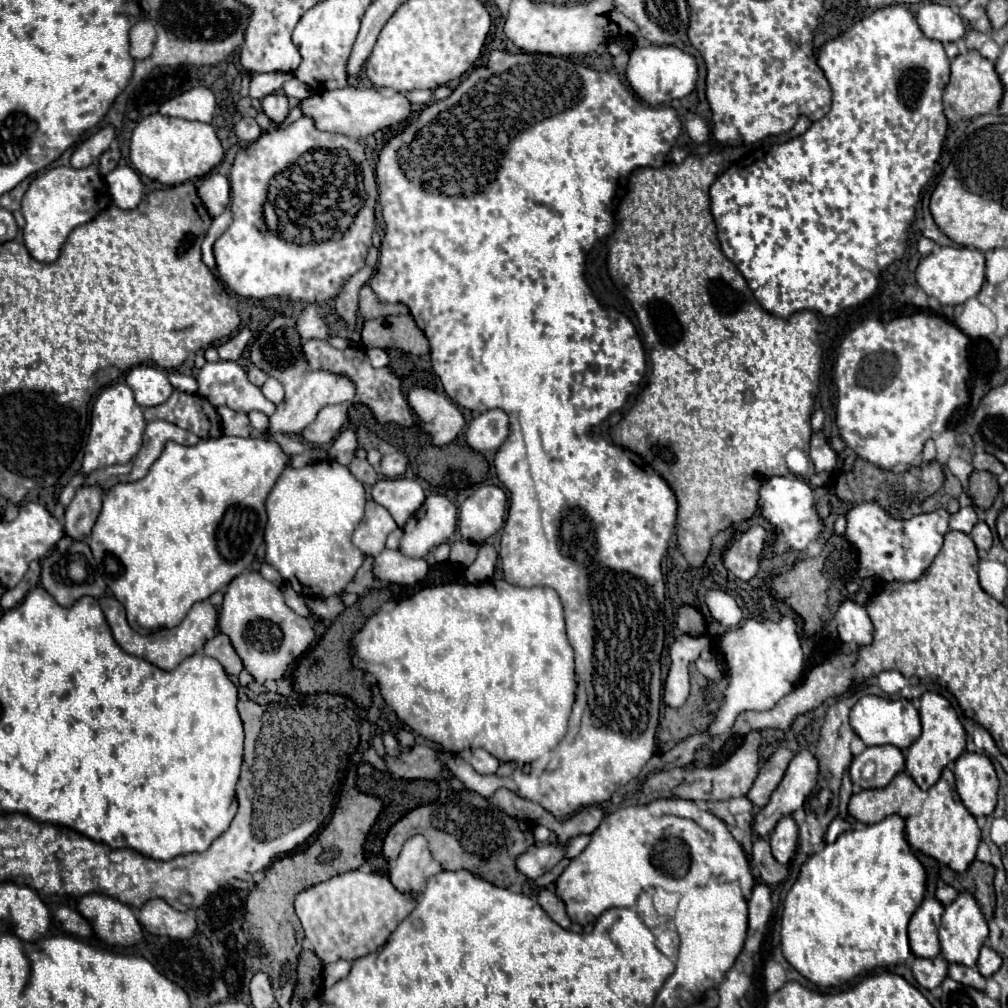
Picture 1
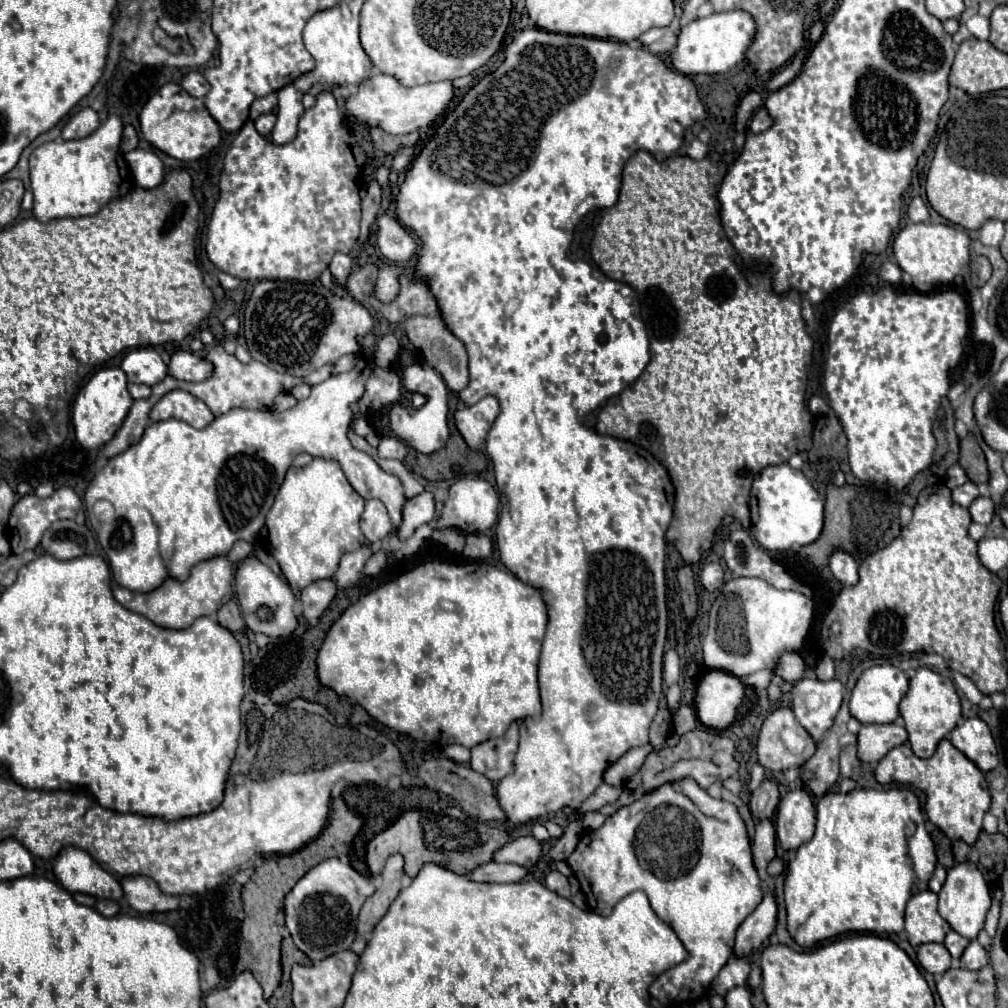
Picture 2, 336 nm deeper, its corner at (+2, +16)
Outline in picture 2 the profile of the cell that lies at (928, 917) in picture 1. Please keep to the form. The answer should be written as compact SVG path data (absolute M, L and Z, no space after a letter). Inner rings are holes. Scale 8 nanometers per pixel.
M932 890L914 894L906 904L906 932L912 946L944 942L950 924L936 910L938 896Z

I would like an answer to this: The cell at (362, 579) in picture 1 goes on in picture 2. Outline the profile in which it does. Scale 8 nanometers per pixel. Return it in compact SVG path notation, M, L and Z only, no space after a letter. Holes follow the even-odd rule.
M334 578L328 580L316 580L314 584L308 584L306 590L300 592L300 600L306 606L304 616L310 624L316 624L318 618L324 614L324 610L330 606L338 592L338 584Z

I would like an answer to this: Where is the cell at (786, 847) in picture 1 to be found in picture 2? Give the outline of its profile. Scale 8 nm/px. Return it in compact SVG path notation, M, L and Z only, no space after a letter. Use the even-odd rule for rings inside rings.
M806 790L788 792L776 810L776 836L784 850L796 850L814 836L816 814Z

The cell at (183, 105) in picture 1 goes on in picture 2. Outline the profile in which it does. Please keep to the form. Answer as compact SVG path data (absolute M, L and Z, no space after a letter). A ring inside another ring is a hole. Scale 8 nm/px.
M188 72L188 74L182 78L180 86L182 86L190 96L200 98L200 100L208 94L208 82L206 82L206 78L204 78L200 72Z

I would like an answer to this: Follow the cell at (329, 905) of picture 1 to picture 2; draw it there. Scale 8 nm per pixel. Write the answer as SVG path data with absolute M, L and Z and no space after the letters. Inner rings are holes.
M340 858L322 860L304 878L300 878L284 898L286 926L294 938L294 944L310 960L324 960L336 952L348 950L356 938L358 912L374 890L376 888L370 878L356 872L348 862L342 862Z

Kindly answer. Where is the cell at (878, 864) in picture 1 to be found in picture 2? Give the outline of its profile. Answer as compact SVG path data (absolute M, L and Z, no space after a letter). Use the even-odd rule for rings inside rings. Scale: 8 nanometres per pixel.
M906 788L854 790L850 794L830 792L818 802L816 818L814 838L796 850L784 884L788 932L796 944L812 948L846 932L902 932L906 902L912 894L928 888L928 880L936 868L934 842L924 828L918 796Z

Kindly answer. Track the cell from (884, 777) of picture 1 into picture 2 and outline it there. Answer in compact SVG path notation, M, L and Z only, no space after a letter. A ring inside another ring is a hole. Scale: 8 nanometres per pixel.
M864 724L858 734L858 758L868 764L882 760L892 748L906 744L908 734L902 724Z

